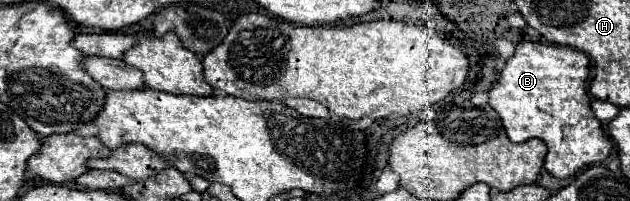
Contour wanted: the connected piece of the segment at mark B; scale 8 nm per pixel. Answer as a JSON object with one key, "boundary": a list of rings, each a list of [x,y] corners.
{"boundary":[[[520,41],[488,93],[490,107],[500,115],[508,139],[514,143],[532,137],[542,139],[548,147],[544,167],[560,179],[572,177],[590,163],[604,161],[612,149],[602,123],[590,109],[590,95],[586,91],[588,65],[586,55],[572,47]]]}

